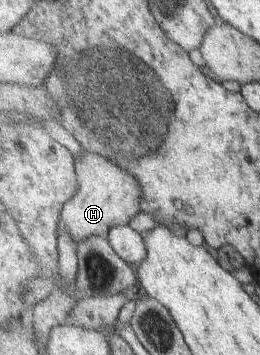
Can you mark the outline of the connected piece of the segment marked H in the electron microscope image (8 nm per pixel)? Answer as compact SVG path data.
M85 156L77 162L78 189L73 198L65 204L61 218L65 220L64 229L70 232L74 241L89 238L91 235L107 237L108 232L117 225L127 225L131 218L141 212L141 186L135 176L119 168L113 160L103 156Z

